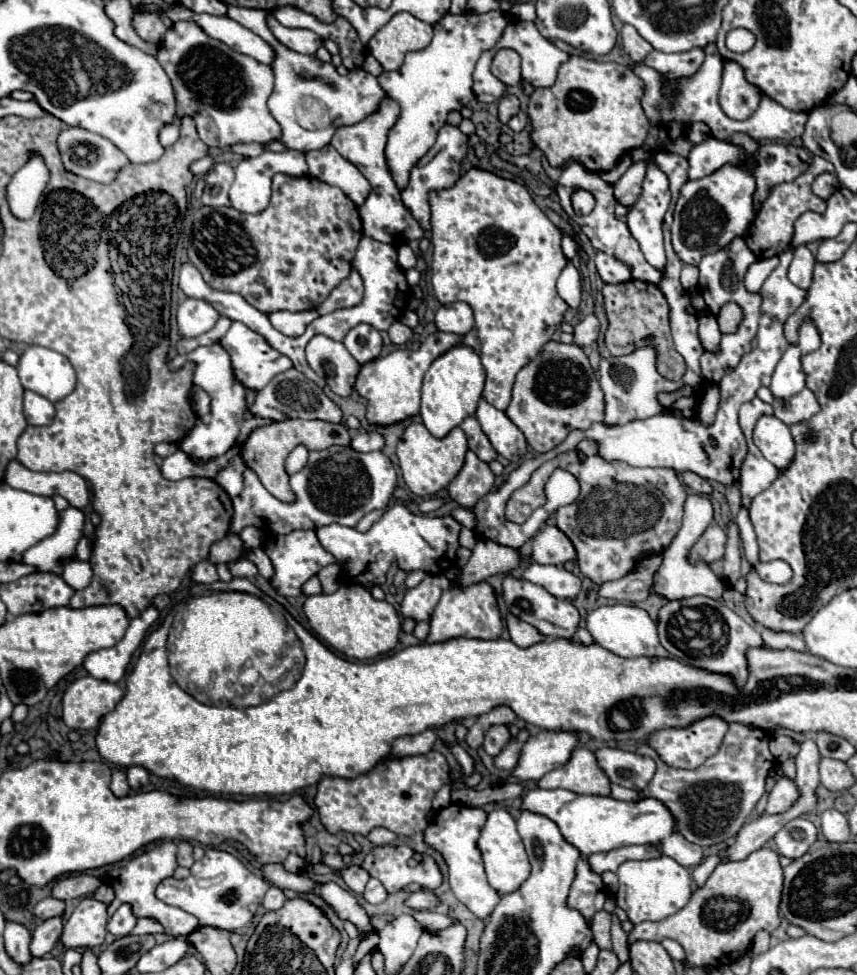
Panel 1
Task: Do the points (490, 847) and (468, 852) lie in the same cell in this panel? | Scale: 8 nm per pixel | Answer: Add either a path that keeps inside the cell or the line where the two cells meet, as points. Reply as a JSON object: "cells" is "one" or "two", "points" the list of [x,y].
{"cells":"two","points":[[488,813],[485,825],[481,830],[479,839],[477,840],[477,846],[481,851],[481,856],[484,862],[484,869],[489,884],[500,895]]}

